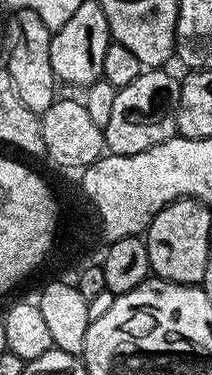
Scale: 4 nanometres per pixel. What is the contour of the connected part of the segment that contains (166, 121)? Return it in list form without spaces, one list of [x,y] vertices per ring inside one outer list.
[[[163,68],[144,70],[140,76],[133,78],[129,86],[116,91],[112,113],[104,128],[104,145],[112,155],[141,154],[141,150],[149,150],[177,135],[177,106],[181,102],[181,80],[178,75],[175,77],[173,73],[167,71]]]

